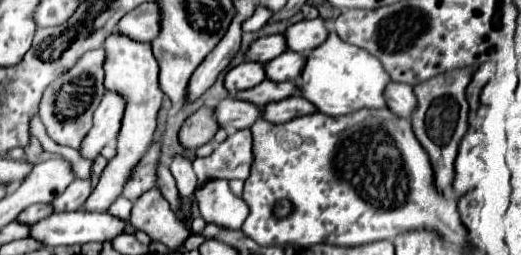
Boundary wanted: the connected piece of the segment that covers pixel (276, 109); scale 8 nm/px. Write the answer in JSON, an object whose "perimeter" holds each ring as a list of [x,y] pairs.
{"perimeter":[[[292,96],[288,100],[280,100],[280,102],[272,102],[264,106],[264,118],[272,120],[272,124],[282,124],[288,120],[294,120],[298,116],[308,116],[308,114],[316,114],[316,106],[312,106],[312,102],[300,98],[300,96]]]}

